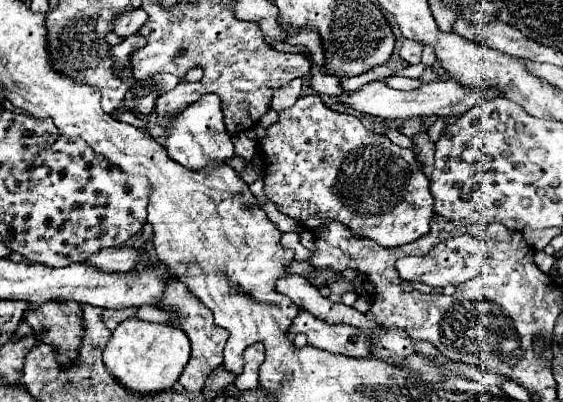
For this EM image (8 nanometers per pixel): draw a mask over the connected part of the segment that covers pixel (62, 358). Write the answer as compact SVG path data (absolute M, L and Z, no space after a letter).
M47 301L35 309L25 309L25 321L33 329L47 329L47 341L59 353L59 363L67 365L77 357L81 345L81 305L75 301Z

